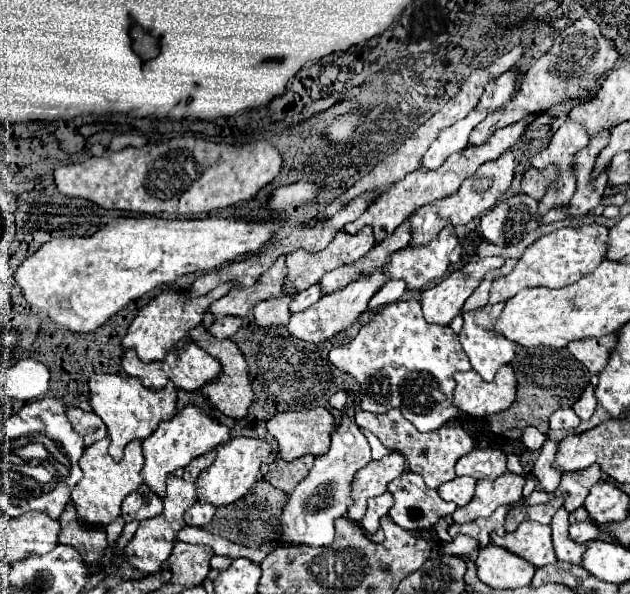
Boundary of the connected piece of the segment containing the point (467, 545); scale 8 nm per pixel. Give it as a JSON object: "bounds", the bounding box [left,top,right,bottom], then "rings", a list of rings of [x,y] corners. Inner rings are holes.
{"bounds":[440,535,479,555],"rings":[[[458,535],[451,542],[442,542],[440,545],[440,553],[442,555],[465,555],[473,550],[479,550],[478,541],[467,535]]]}

